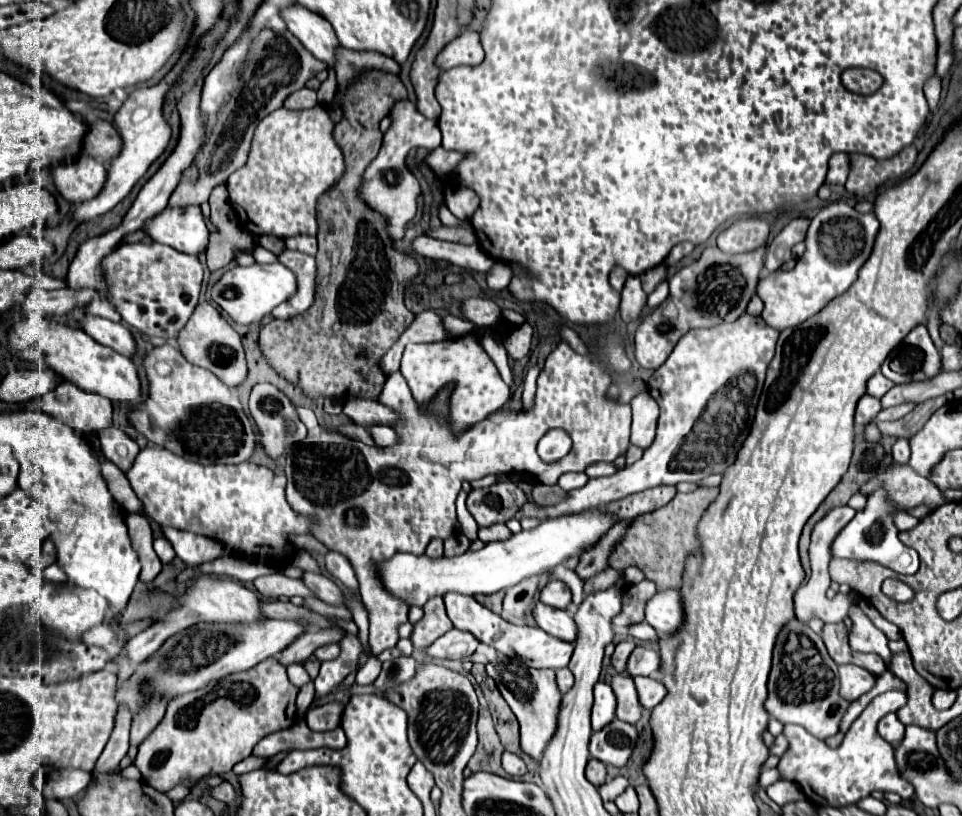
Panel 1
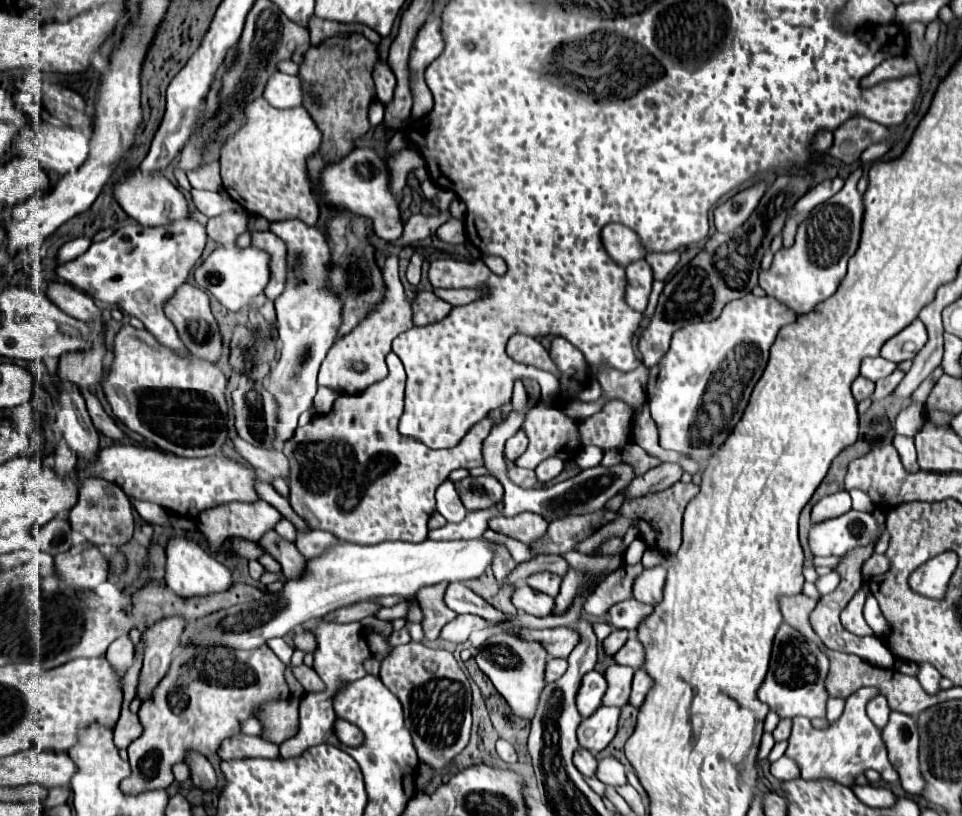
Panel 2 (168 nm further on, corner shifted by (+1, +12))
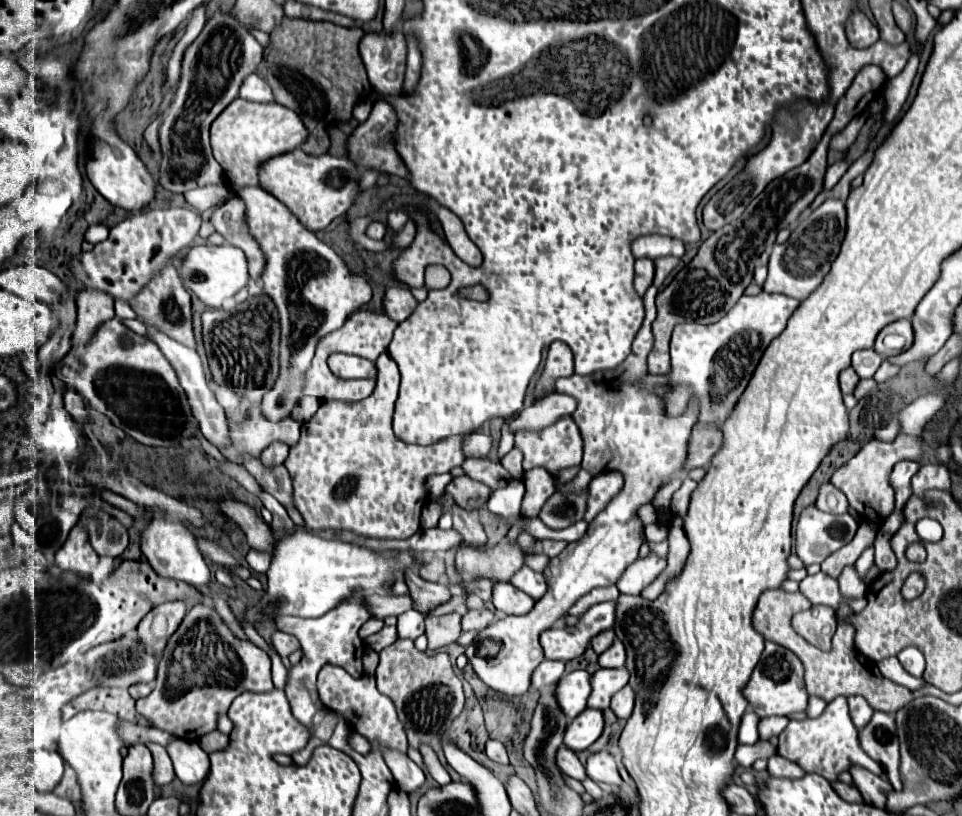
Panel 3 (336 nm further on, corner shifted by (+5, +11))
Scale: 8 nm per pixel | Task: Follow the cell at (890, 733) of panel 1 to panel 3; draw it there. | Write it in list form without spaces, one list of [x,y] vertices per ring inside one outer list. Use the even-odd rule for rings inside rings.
[[[850,696],[848,698],[848,708],[850,708],[850,718],[852,718],[852,722],[858,730],[864,728],[870,722],[872,714],[874,714],[870,704],[862,696]]]

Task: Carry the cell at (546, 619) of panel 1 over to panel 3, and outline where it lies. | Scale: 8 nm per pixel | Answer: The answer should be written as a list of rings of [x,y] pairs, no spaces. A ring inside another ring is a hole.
[[[496,582],[492,590],[492,604],[502,614],[528,614],[534,606],[534,600],[514,588],[510,582]]]

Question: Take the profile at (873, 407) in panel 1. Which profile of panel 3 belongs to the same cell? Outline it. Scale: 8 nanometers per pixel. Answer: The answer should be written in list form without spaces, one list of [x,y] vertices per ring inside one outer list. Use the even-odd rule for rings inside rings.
[[[844,368],[842,372],[840,372],[840,388],[842,388],[842,394],[852,394],[854,390],[854,386],[858,384],[858,376],[856,376],[856,372],[852,370],[852,368]]]

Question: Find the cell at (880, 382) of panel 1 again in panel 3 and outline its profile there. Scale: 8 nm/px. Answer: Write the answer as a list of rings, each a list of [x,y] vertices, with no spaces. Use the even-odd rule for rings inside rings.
[[[872,348],[868,350],[858,350],[852,354],[852,368],[860,378],[872,378],[874,372],[880,368],[884,356],[874,352]]]

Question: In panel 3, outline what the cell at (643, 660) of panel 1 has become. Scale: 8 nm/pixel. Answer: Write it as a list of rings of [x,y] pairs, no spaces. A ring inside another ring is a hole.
[[[618,638],[612,642],[612,646],[606,652],[598,656],[598,664],[604,668],[620,668],[624,666],[624,660],[626,660],[626,652],[624,646],[618,642]]]

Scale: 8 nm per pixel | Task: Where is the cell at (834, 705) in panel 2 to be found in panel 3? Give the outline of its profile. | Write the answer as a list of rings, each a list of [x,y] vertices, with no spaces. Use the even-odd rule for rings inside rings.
[[[810,696],[808,698],[808,706],[806,706],[806,716],[810,718],[816,718],[822,714],[822,710],[826,708],[826,700],[820,698],[820,696]]]

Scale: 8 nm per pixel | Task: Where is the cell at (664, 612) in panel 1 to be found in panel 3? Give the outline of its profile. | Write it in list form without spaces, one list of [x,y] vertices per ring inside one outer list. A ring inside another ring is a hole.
[[[650,552],[646,558],[638,558],[622,572],[622,576],[616,582],[616,588],[622,594],[640,594],[650,582],[654,582],[654,578],[664,568],[666,568],[666,560]]]

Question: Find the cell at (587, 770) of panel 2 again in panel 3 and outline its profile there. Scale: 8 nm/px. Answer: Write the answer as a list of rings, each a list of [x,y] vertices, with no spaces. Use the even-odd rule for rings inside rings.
[[[560,746],[558,748],[558,752],[556,752],[556,764],[558,764],[558,768],[560,768],[560,772],[564,776],[576,778],[580,782],[582,782],[582,778],[586,778],[586,770],[580,764],[578,756],[570,748],[566,748],[566,746]]]

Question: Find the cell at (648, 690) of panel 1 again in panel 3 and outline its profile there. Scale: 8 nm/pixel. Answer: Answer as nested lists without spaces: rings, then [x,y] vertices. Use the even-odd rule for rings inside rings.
[[[630,686],[618,690],[614,696],[612,696],[612,702],[610,702],[610,708],[612,712],[618,716],[618,718],[628,718],[632,714],[632,708],[634,708],[634,692]]]

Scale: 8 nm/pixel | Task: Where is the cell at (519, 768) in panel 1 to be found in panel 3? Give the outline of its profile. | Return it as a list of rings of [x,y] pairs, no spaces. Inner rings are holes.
[[[488,740],[486,742],[486,754],[490,760],[498,762],[498,764],[508,764],[508,754],[506,754],[506,748],[502,742],[498,740]]]

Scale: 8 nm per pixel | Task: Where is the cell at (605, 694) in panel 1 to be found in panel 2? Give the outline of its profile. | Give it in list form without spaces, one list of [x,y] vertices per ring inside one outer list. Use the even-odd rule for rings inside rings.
[[[598,671],[586,673],[578,691],[578,711],[582,713],[582,717],[590,717],[602,705],[606,687],[608,685],[606,685],[604,675],[600,675]]]

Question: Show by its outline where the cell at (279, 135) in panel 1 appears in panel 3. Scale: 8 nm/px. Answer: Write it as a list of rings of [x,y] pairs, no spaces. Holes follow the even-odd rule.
[[[236,98],[212,124],[210,140],[216,162],[222,166],[226,180],[230,178],[230,188],[256,186],[258,184],[258,164],[276,154],[300,148],[306,140],[306,128],[298,114],[276,102],[248,102]]]

